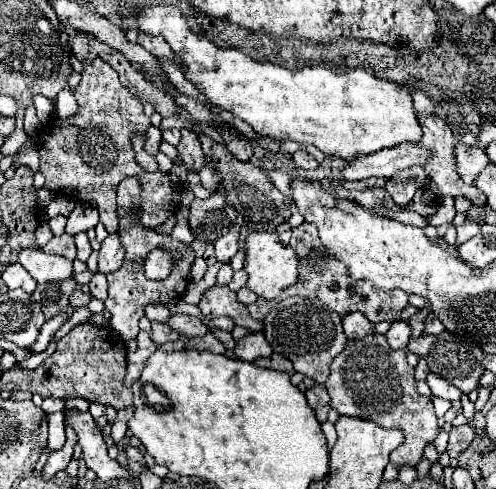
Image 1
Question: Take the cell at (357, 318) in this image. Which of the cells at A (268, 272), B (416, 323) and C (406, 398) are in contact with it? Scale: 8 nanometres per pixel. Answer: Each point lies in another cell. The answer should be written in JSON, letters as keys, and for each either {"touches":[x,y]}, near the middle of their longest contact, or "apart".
{"A":"apart","B":"apart","C":{"touches":[361,337]}}

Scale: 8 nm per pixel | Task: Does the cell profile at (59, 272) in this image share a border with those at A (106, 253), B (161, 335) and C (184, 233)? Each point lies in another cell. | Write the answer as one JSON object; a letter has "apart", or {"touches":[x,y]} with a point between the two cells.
{"A":"apart","B":"apart","C":"apart"}

